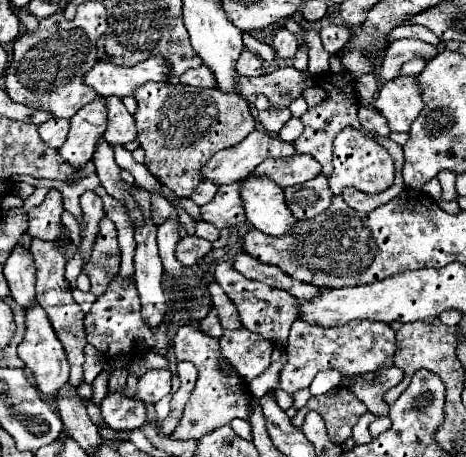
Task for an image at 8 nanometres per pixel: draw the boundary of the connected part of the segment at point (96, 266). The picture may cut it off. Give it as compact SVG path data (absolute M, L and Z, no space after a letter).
M103 218L99 224L99 236L91 252L91 260L85 266L87 276L91 278L91 292L95 296L105 294L109 282L117 276L121 262L121 250L117 244L117 230L109 218Z

